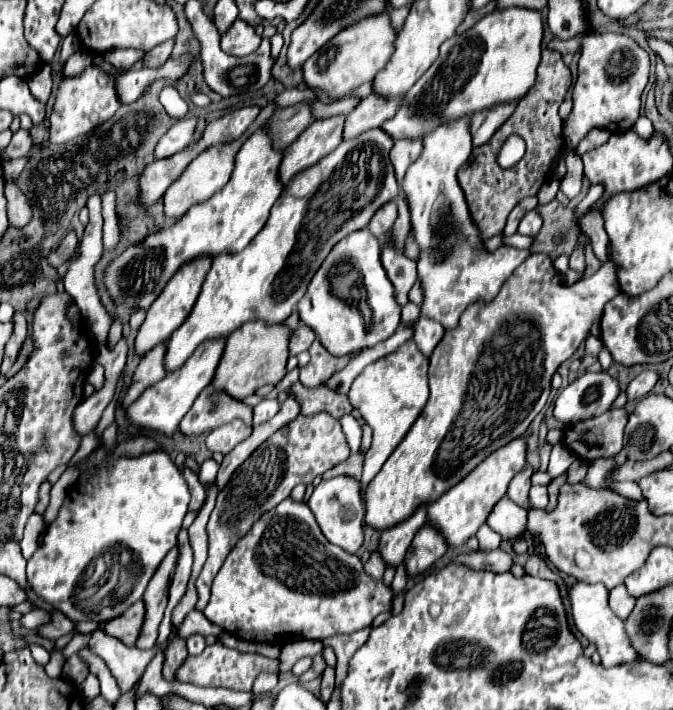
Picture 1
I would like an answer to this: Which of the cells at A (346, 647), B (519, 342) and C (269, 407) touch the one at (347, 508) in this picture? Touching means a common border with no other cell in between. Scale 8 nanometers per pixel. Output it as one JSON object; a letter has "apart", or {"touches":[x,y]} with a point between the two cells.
{"A":"apart","B":{"touches":[364,507]},"C":"apart"}

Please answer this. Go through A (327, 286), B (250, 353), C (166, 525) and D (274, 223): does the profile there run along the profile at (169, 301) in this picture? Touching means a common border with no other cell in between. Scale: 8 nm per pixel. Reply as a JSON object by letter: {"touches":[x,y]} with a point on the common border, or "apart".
{"A":"apart","B":"apart","C":"apart","D":{"touches":[194,303]}}

